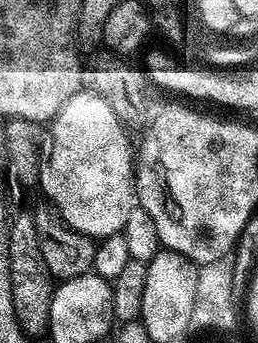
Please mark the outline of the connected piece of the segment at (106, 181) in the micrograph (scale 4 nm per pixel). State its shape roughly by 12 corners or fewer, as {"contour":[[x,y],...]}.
{"contour":[[88,88],[50,123],[38,186],[87,238],[137,205],[134,142]]}

